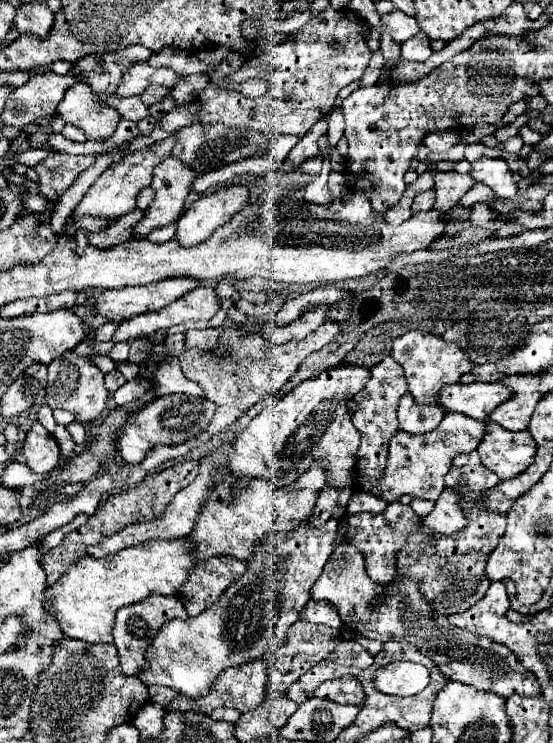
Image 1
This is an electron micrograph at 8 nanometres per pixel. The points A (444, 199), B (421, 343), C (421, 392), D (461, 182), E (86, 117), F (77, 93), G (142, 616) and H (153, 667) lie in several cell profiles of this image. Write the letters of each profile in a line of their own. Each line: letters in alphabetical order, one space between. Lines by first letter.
A D
B C
E F
G
H

